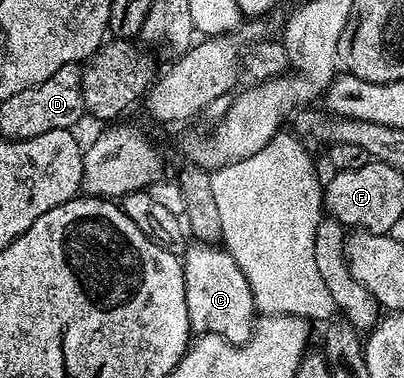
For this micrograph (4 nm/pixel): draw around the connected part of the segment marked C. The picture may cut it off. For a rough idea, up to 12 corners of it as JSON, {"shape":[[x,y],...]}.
{"shape":[[218,244],[181,260],[192,330],[233,345],[257,310],[241,268]]}

